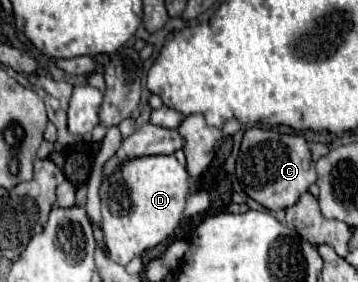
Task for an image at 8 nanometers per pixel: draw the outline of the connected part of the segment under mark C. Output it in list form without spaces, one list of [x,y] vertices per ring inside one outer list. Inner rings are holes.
[[[250,127],[242,139],[236,161],[236,177],[248,197],[270,211],[278,211],[292,207],[296,199],[308,191],[308,187],[316,181],[316,169],[310,157],[310,147],[302,135],[286,135],[270,129]]]

